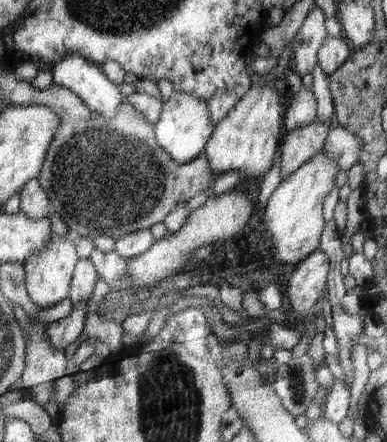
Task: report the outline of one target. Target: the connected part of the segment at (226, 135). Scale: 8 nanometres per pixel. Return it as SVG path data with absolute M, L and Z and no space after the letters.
M275 81L267 82L267 86L261 86L258 82L252 83L251 91L216 125L203 154L217 175L239 171L243 181L253 184L259 184L262 175L275 165L275 155L282 144L283 113L286 113L281 97L274 89Z

